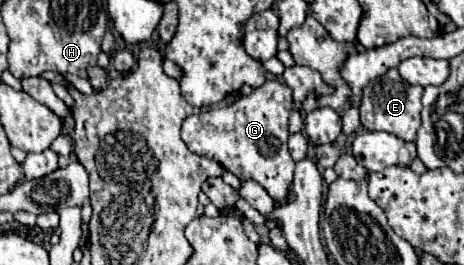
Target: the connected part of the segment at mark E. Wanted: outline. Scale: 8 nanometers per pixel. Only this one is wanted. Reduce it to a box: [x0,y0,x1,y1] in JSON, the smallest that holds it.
[359,69,423,141]

